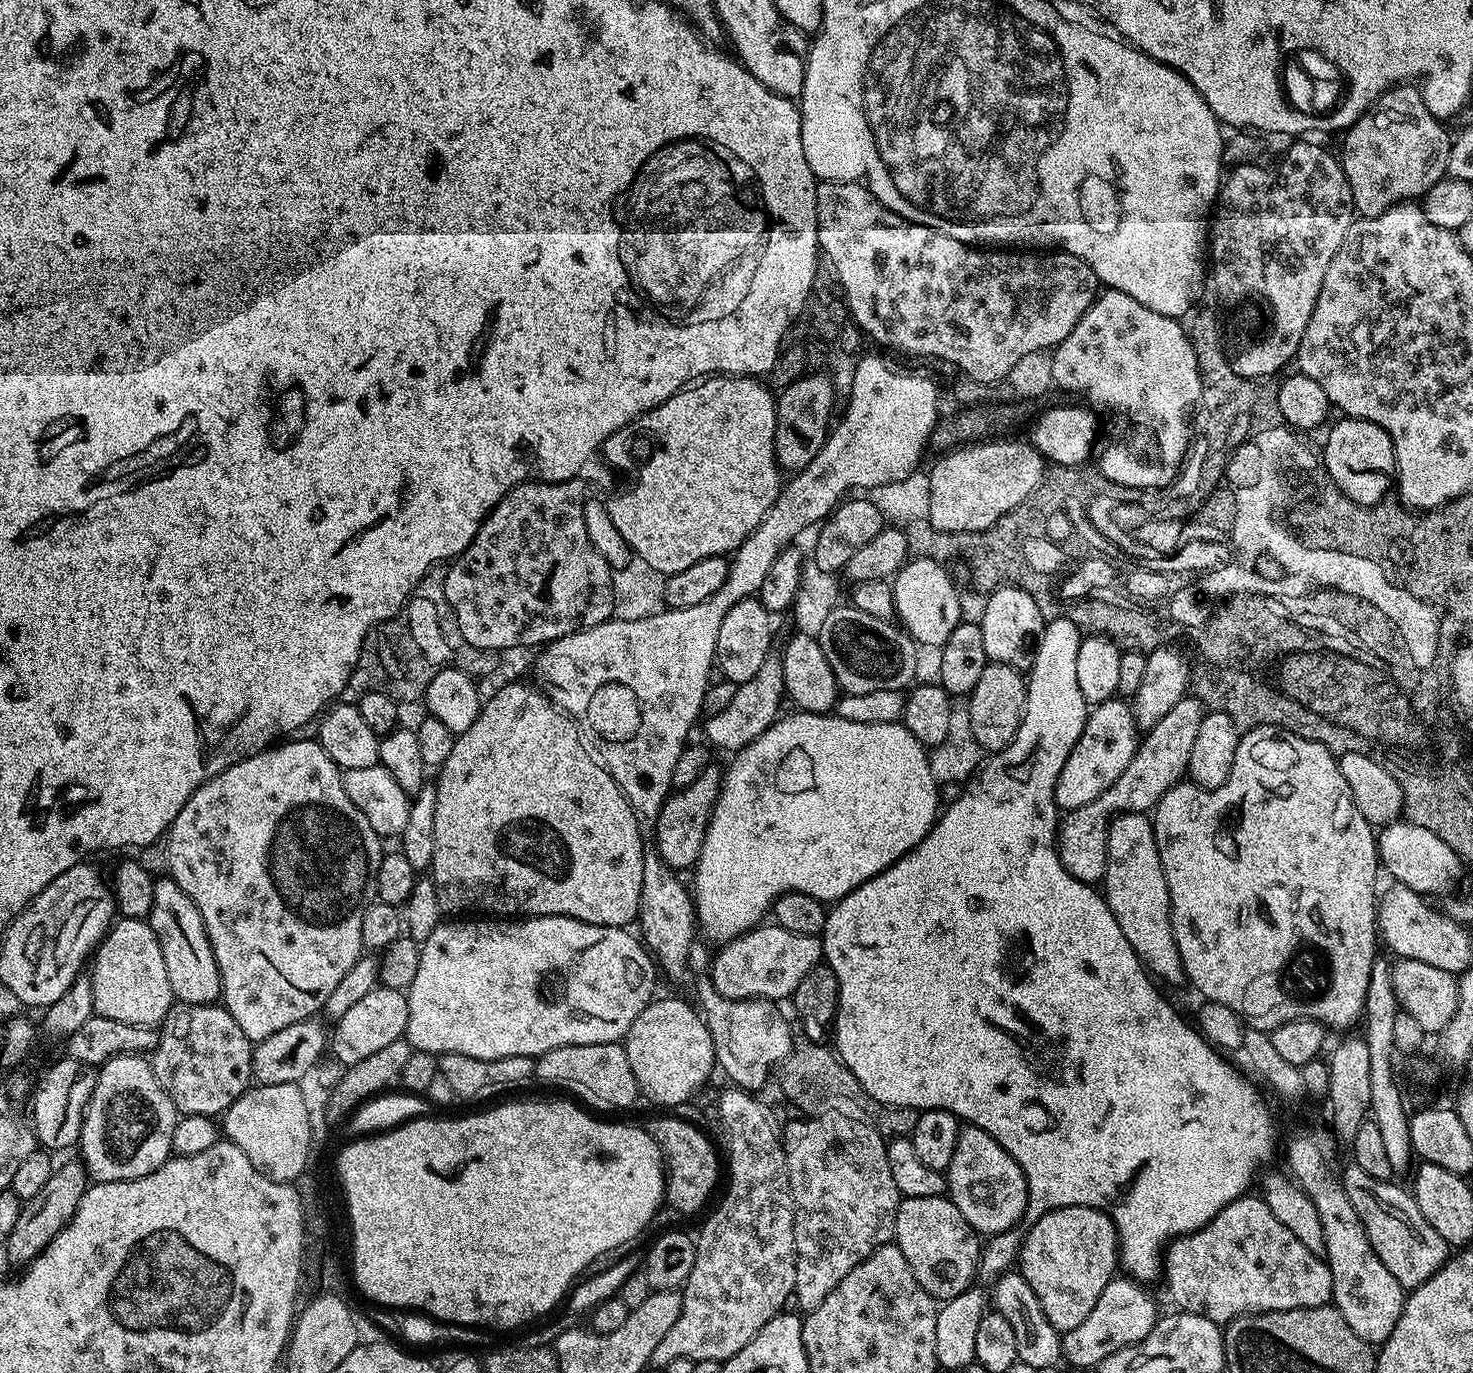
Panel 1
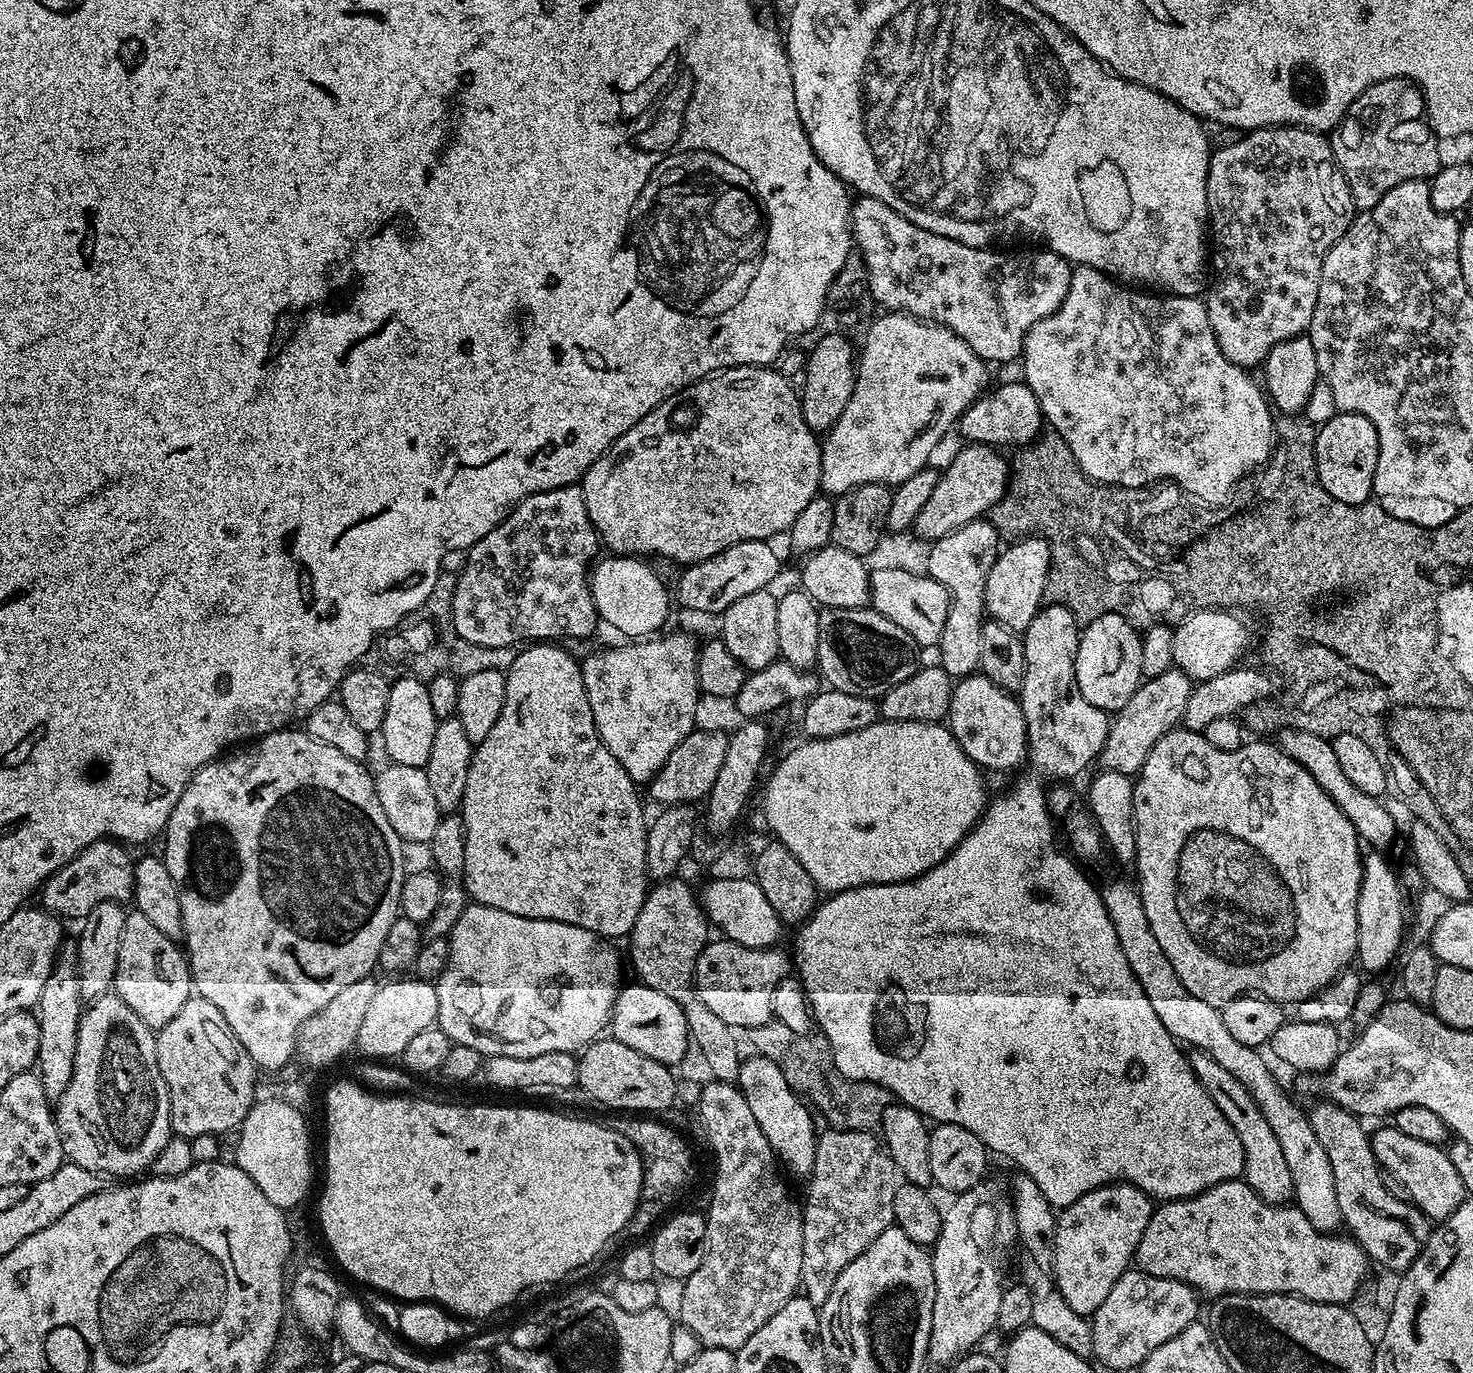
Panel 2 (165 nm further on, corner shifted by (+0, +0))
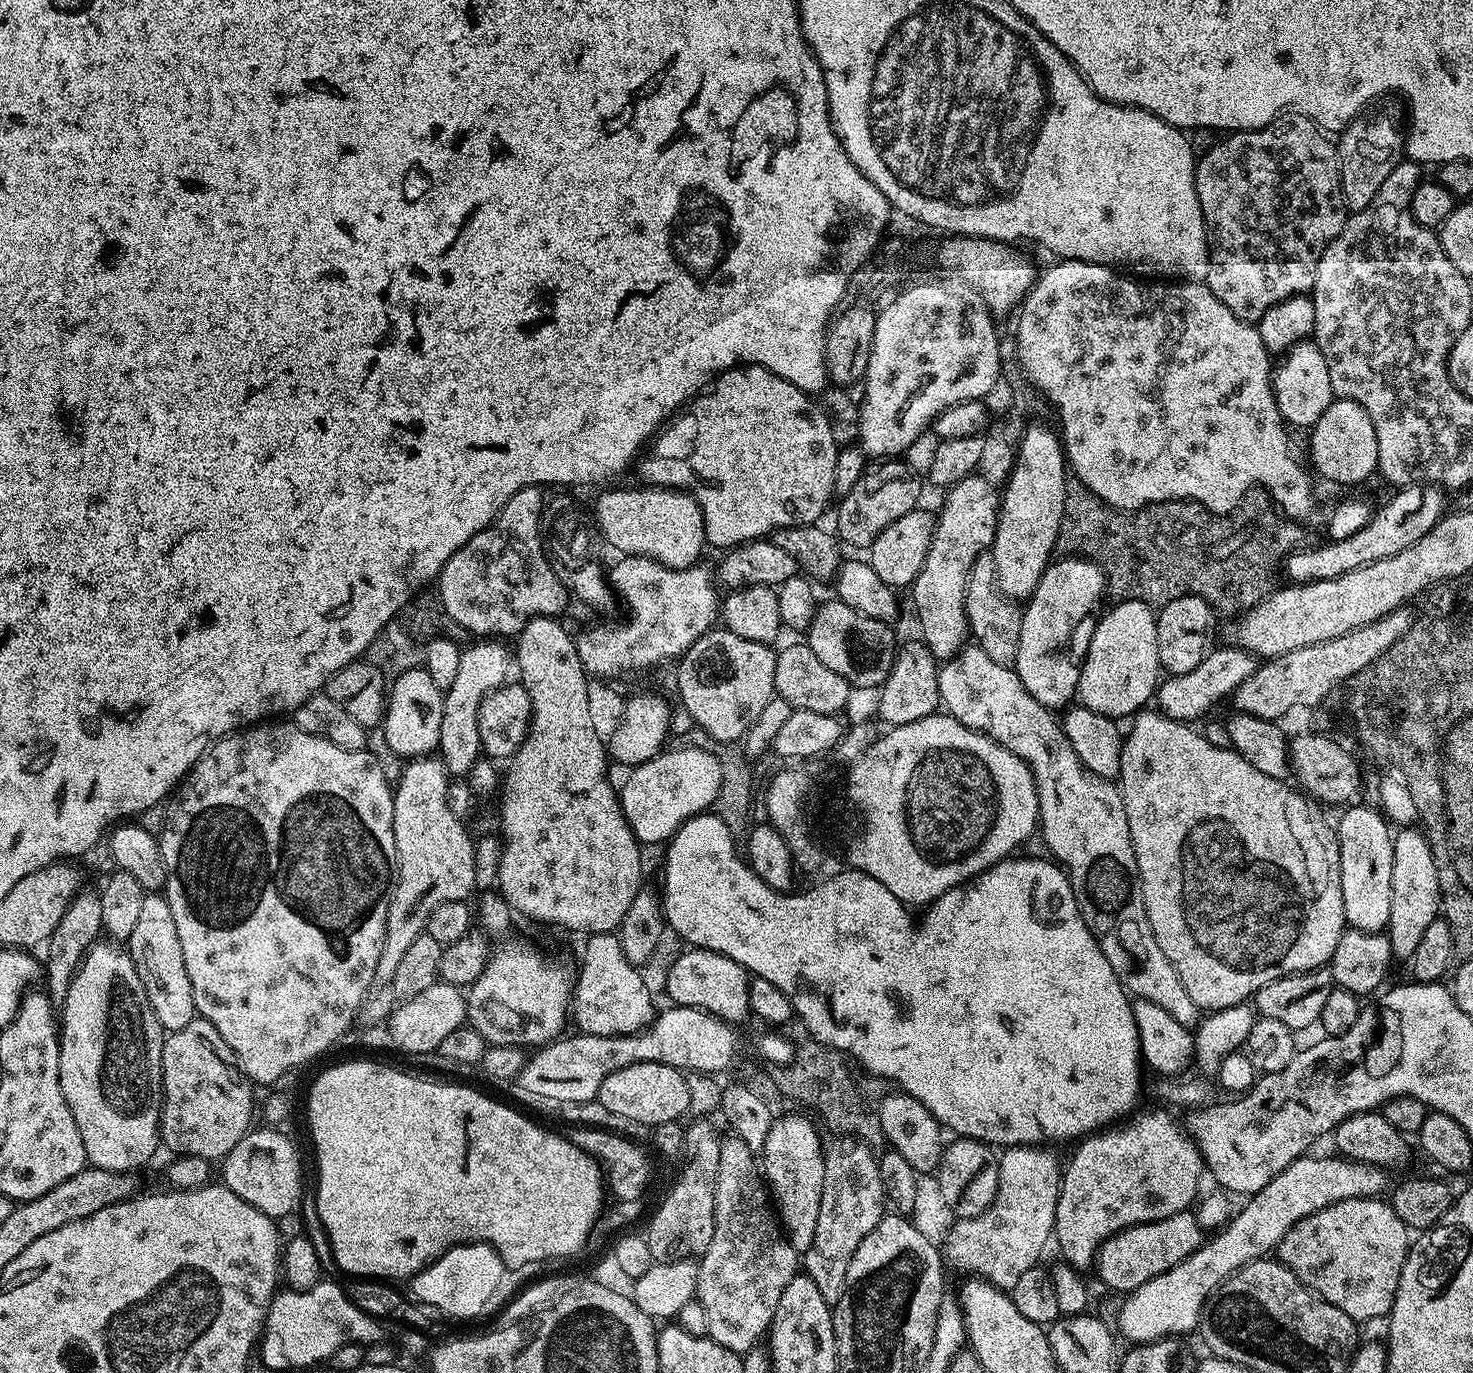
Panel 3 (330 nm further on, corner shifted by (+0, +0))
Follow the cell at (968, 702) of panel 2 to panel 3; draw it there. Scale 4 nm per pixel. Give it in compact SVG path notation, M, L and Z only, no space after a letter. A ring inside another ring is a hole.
M965 646L957 656L943 661L939 670L938 690L943 711L962 722L962 726L973 728L975 732L986 734L994 742L1006 746L1031 768L1040 803L1039 831L1044 831L1044 840L1053 852L1051 855L1061 865L1068 864L1066 875L1072 885L1072 895L1080 907L1080 916L1094 938L1100 941L1102 954L1106 954L1106 962L1110 962L1122 986L1135 999L1154 1002L1162 1006L1162 1010L1168 1011L1176 1021L1182 1022L1182 1026L1195 1029L1202 1019L1202 1009L1194 1006L1194 998L1190 998L1186 990L1180 988L1178 974L1172 972L1172 967L1164 961L1162 950L1156 948L1154 930L1150 930L1150 922L1146 918L1138 862L1130 838L1130 826L1126 822L1124 795L1120 793L1119 787L1113 781L1094 774L1094 770L1087 768L1082 758L1074 754L1074 746L1070 746L1070 738L1066 738L1057 713L1042 706L1042 702L1038 702L1034 694L1026 690L1015 667L994 662L986 655L986 650Z

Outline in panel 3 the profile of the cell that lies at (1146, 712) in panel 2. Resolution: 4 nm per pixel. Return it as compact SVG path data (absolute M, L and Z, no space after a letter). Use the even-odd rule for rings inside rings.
M1213 647L1204 657L1204 661L1198 666L1194 666L1194 670L1190 670L1190 674L1168 676L1155 693L1155 703L1160 703L1157 704L1159 711L1172 720L1196 722L1199 716L1206 715L1219 700L1224 700L1227 696L1229 699L1235 693L1236 688L1242 686L1242 682L1246 682L1246 678L1250 678L1250 674L1256 672L1257 667L1257 657L1244 648Z

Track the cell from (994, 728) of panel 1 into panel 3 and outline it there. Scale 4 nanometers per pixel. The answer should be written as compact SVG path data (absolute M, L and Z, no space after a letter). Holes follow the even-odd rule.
M991 554L980 556L974 562L974 566L970 566L970 578L966 582L966 618L975 647L986 650L986 655L994 662L1015 665L1018 658L1018 638L1022 634L1022 608L1017 601L1008 599L1000 591L996 584L996 566Z

